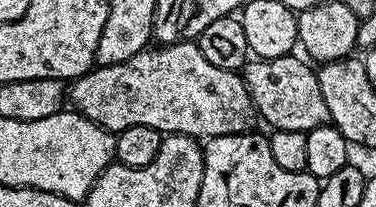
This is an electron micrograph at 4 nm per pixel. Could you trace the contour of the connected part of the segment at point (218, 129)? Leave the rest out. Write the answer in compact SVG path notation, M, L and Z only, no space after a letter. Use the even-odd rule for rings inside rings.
M195 42L150 46L144 52L127 58L127 62L94 66L72 81L67 96L72 107L82 116L114 134L127 130L127 126L151 126L163 134L208 138L250 131L255 121L253 99L245 85L244 75L211 66Z

